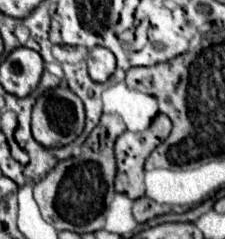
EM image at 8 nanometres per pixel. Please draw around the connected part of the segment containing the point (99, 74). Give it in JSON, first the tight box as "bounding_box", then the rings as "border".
{"bounding_box":[86,47,116,83],"border":[[[94,47],[92,51],[88,51],[86,63],[90,79],[96,83],[106,83],[116,71],[116,57],[104,47]]]}

